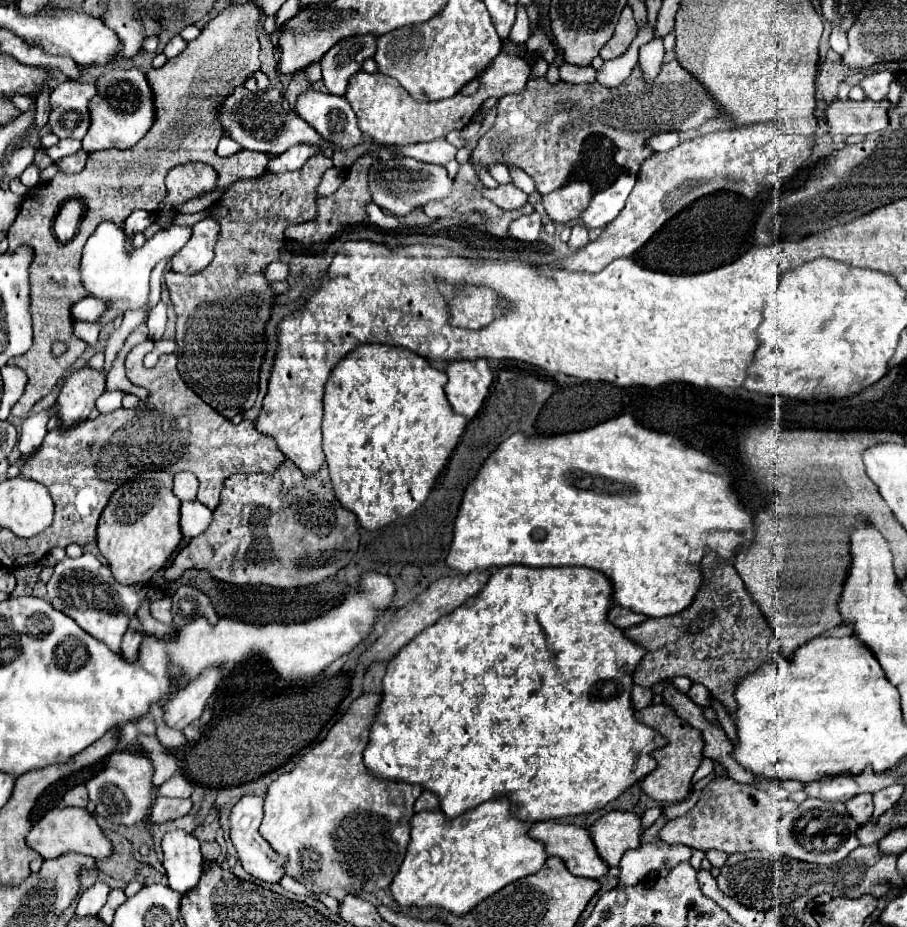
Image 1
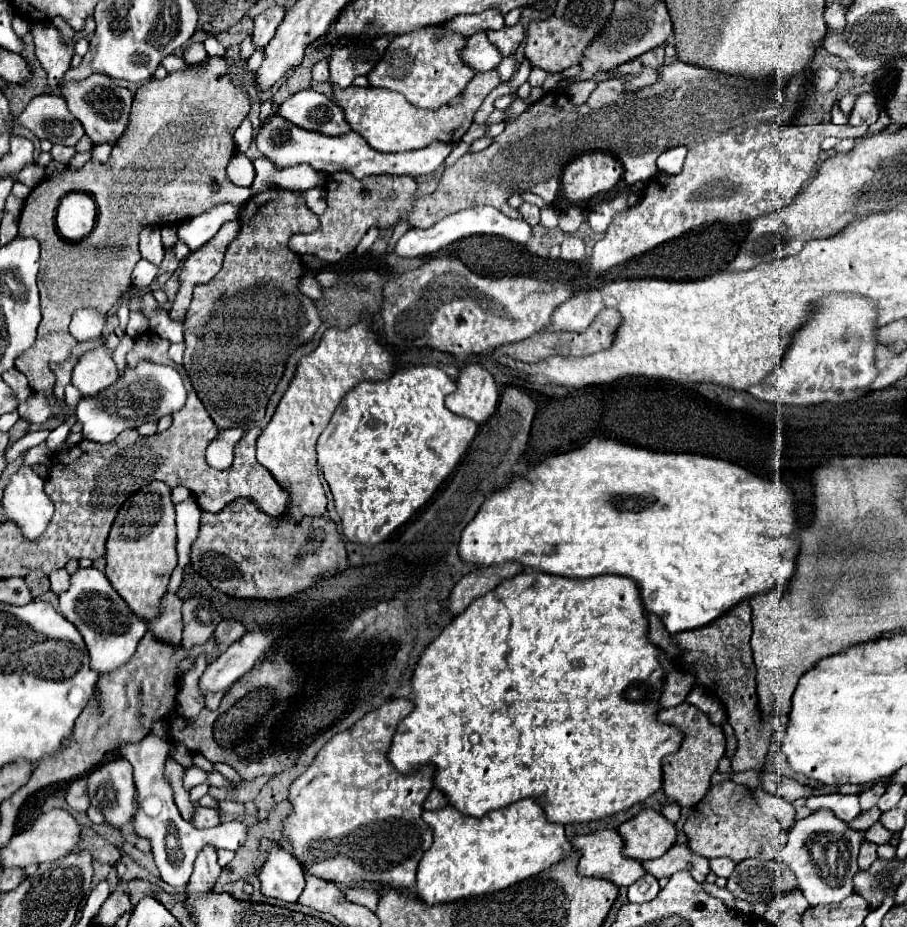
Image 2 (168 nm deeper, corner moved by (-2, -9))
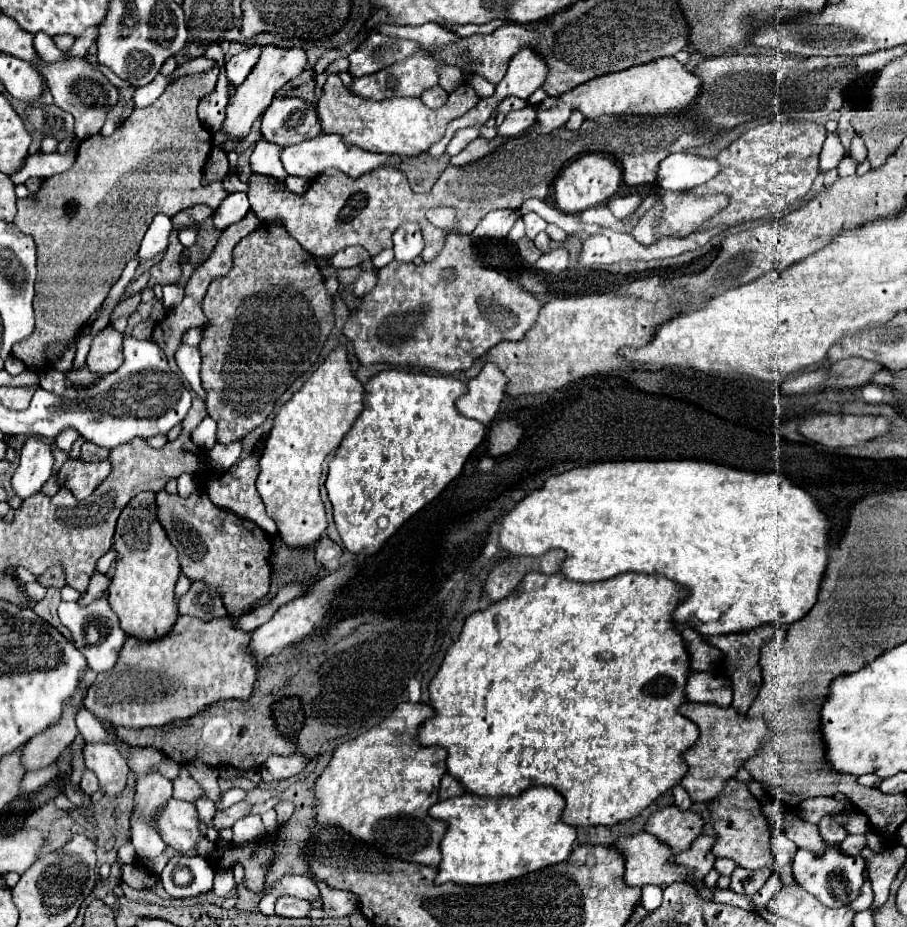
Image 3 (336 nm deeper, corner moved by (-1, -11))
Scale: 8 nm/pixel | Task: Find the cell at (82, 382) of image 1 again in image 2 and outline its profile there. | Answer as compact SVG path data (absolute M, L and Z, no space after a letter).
M101 345L79 357L73 371L73 385L81 395L91 397L119 379L117 365L111 357L111 351Z

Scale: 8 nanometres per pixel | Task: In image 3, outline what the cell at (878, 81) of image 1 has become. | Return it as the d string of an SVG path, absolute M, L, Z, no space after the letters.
M836 131L828 133L828 137L824 141L824 149L820 153L820 171L828 171L828 169L838 167L842 157L844 157L844 145L840 141L840 135Z

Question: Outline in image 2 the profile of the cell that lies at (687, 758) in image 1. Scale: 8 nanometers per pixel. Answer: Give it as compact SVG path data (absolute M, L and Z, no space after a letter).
M681 703L681 705L671 707L671 709L661 709L659 711L659 721L675 725L685 733L685 739L681 743L681 751L677 751L673 755L667 755L663 759L663 789L665 789L665 795L671 801L679 803L681 807L697 805L705 797L705 793L709 789L709 783L711 783L711 777L717 771L719 759L725 753L725 733L721 729L721 725L715 725L709 719L709 715L705 715L703 711L699 711L691 703Z

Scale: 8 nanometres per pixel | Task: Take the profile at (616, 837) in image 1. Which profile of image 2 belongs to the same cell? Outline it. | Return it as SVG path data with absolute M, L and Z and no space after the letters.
M653 809L641 811L617 831L625 841L625 855L641 861L661 857L677 839L675 825Z

